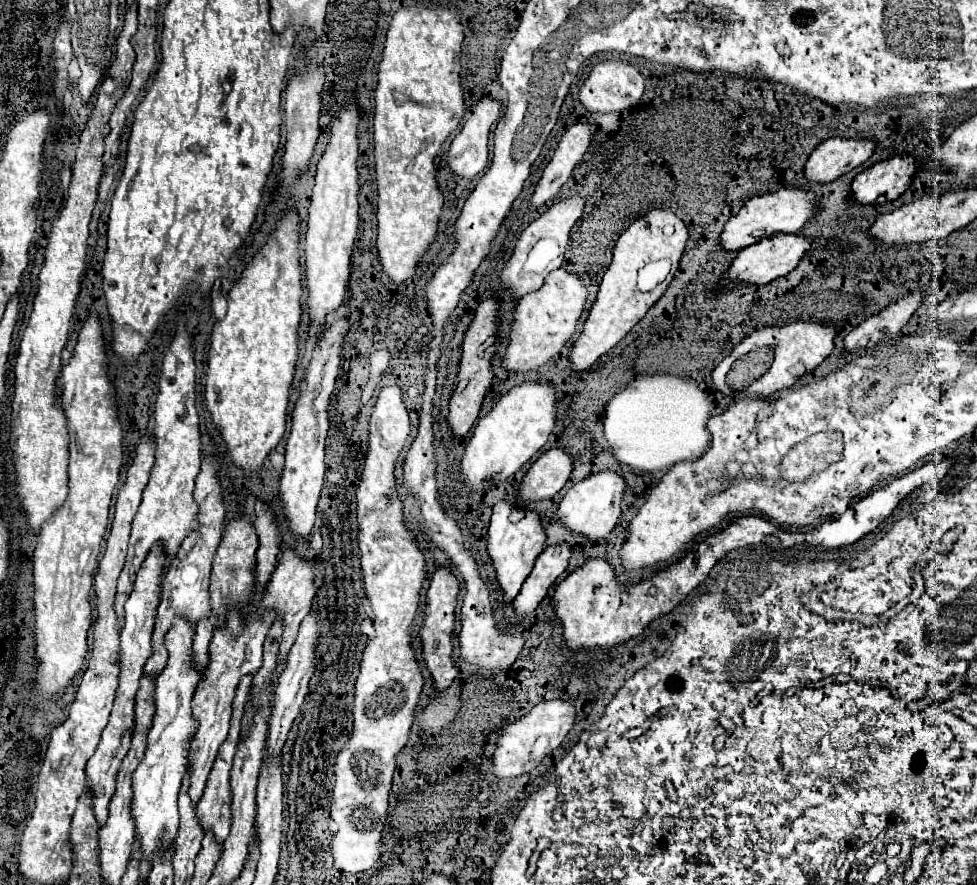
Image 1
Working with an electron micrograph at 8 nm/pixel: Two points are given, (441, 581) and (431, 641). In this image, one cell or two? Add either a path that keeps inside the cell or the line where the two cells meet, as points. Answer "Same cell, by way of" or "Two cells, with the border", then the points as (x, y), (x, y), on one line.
Same cell, by way of (433, 611)

